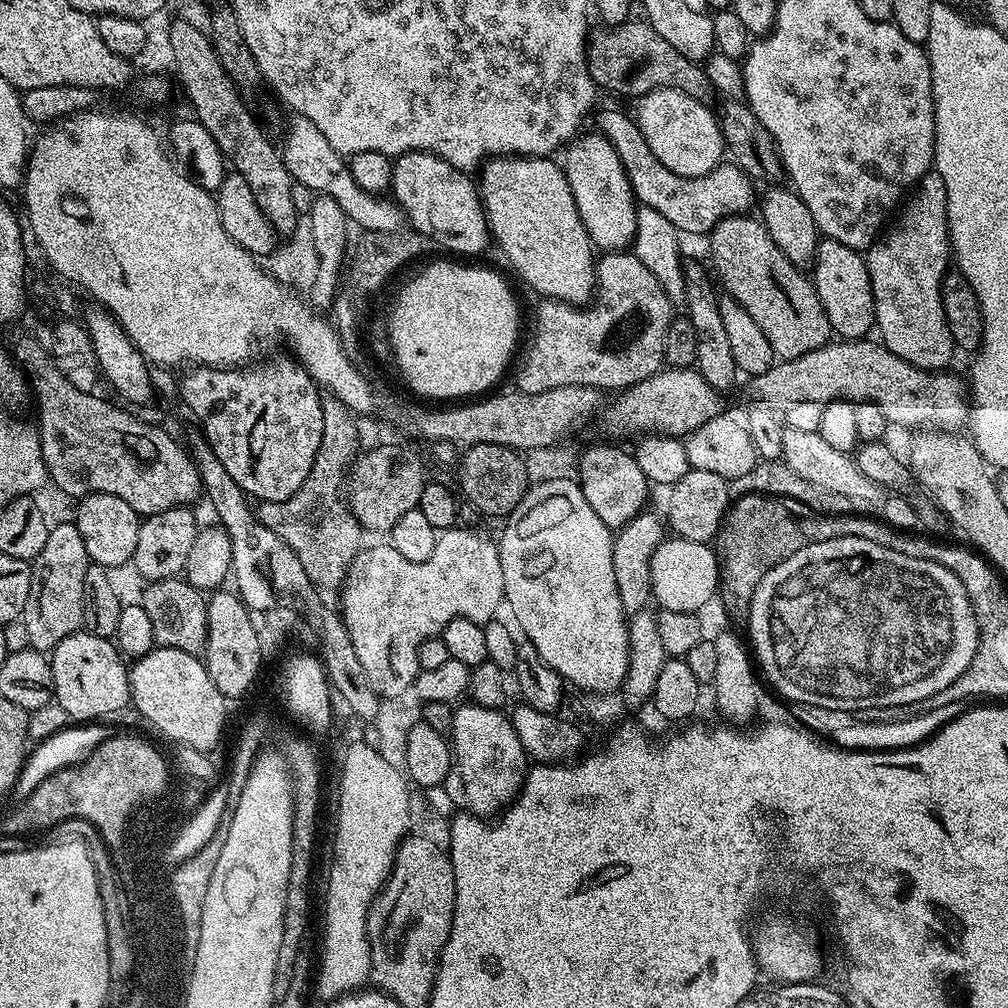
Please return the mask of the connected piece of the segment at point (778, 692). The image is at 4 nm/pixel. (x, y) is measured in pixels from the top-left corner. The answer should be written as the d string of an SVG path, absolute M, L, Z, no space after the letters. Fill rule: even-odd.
M843 536L837 540L807 544L802 546L802 550L790 554L790 558L778 562L778 566L771 568L762 582L758 582L746 613L747 624L751 651L758 661L763 679L765 676L773 684L768 683L775 695L788 702L792 700L793 705L826 706L826 710L835 713L860 714L863 713L863 708L900 708L903 704L916 704L919 700L931 701L944 694L939 692L946 691L971 666L976 651L982 645L980 623L976 621L976 612L972 609L972 603L958 574L946 570L946 566L938 566L938 562L930 562L926 558L910 558L907 554L898 554L898 550L886 550L886 546L878 546L878 542L857 536Z

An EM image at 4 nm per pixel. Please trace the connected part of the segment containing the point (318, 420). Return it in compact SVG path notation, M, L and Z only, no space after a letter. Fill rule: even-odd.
M284 356L265 364L256 362L238 368L196 366L185 371L188 373L178 384L179 399L184 399L185 406L204 423L202 435L214 450L218 462L226 466L230 478L234 478L249 497L257 496L260 502L290 498L302 486L310 474L322 439L321 389L301 364Z

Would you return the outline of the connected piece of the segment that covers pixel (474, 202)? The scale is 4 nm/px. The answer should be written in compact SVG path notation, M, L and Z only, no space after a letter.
M404 152L395 157L392 165L391 195L404 209L407 223L429 236L436 246L461 252L461 257L472 258L490 244L488 219L480 201L477 181L467 171L450 166L442 158L429 152Z

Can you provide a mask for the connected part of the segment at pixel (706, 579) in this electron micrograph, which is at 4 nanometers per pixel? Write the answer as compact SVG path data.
M665 538L654 550L652 559L652 600L660 603L665 612L694 612L699 613L700 608L707 606L717 595L720 586L720 561L716 553L708 544L699 544L679 538Z

